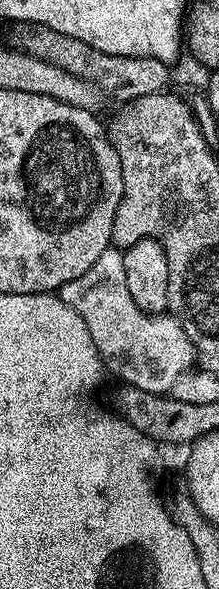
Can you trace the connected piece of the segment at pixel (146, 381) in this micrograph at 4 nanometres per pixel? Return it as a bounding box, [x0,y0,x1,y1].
[56,248,196,394]

